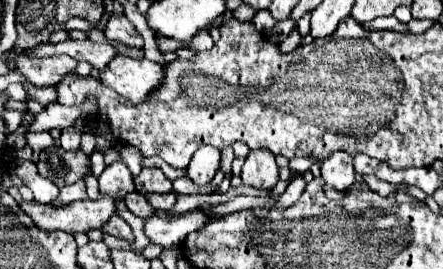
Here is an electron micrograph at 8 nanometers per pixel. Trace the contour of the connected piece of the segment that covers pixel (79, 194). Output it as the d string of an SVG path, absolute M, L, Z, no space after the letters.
M78 181L78 183L70 185L70 187L64 187L64 189L60 191L60 197L58 197L52 205L54 205L54 207L64 207L64 205L68 205L68 203L72 203L72 201L80 201L80 199L86 199L84 181Z

